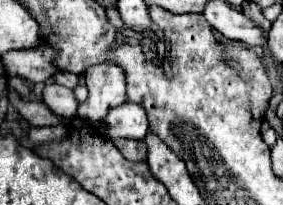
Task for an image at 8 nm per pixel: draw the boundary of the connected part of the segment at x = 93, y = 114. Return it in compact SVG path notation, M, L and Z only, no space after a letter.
M97 63L85 71L85 83L89 97L79 105L77 115L85 121L103 121L107 113L125 103L125 75L115 63Z

